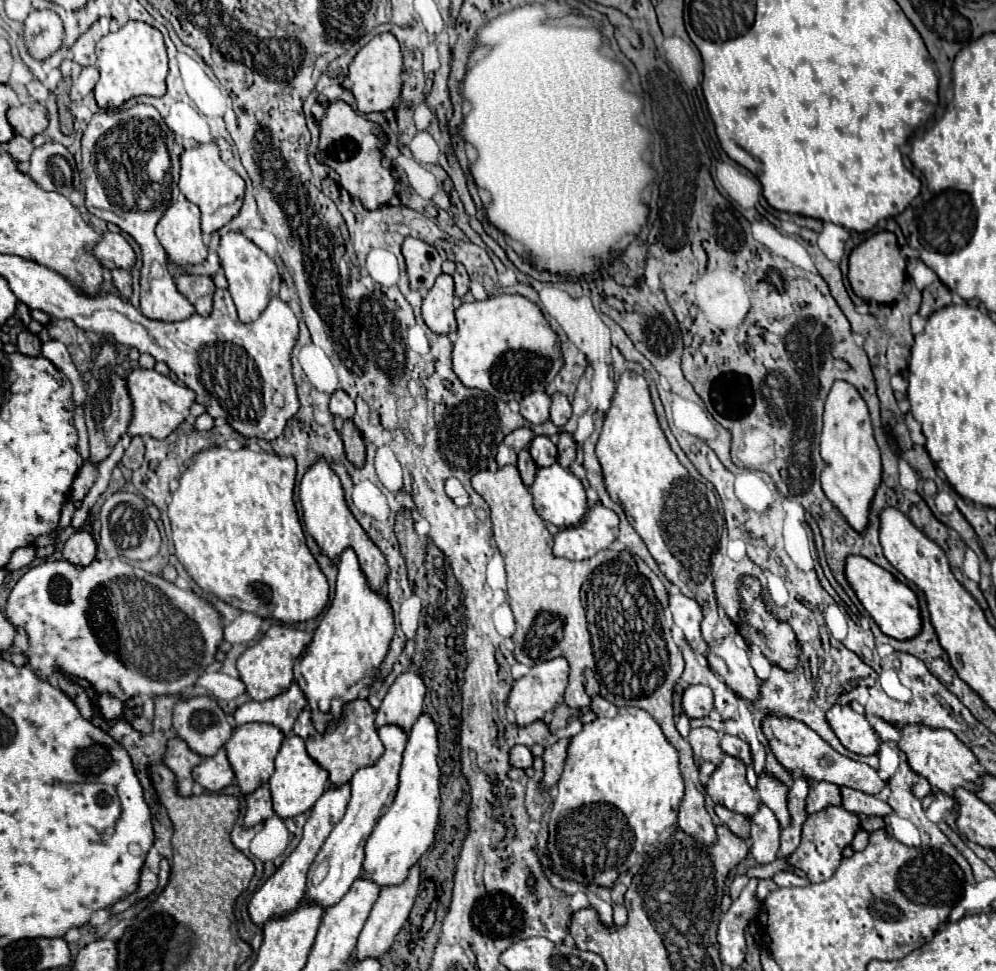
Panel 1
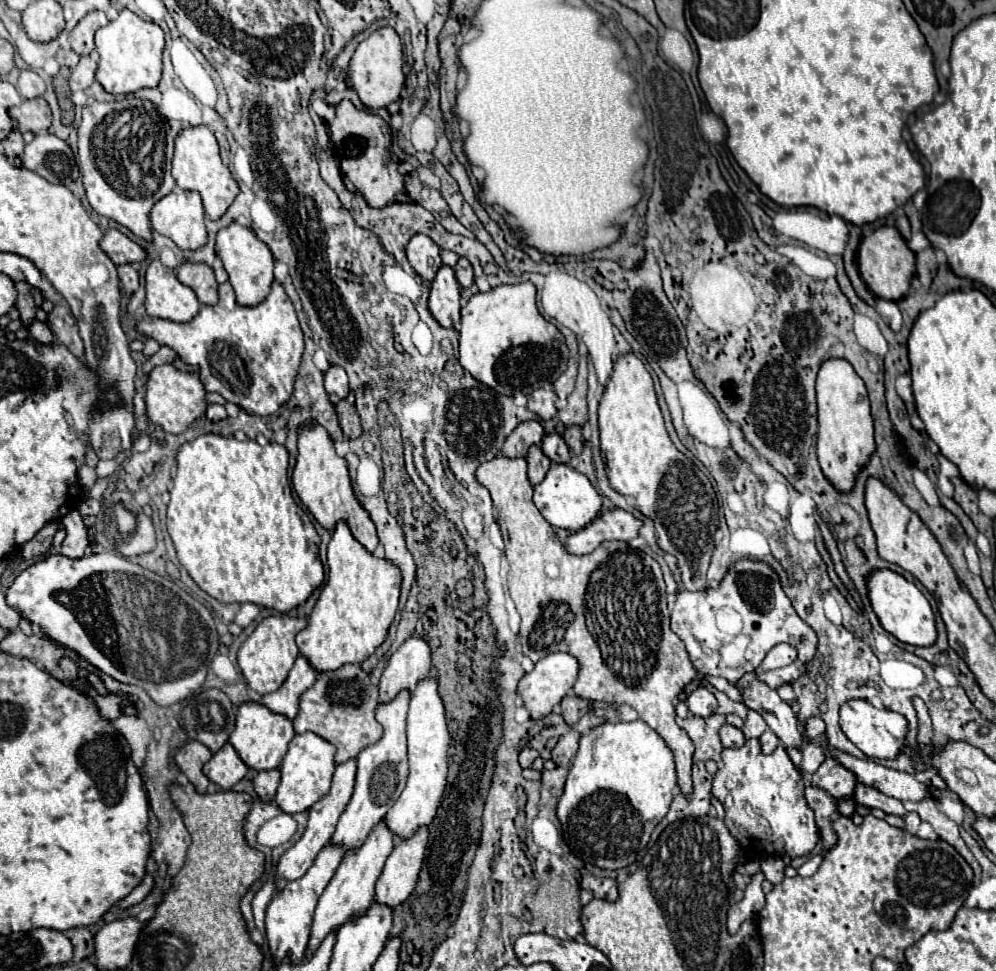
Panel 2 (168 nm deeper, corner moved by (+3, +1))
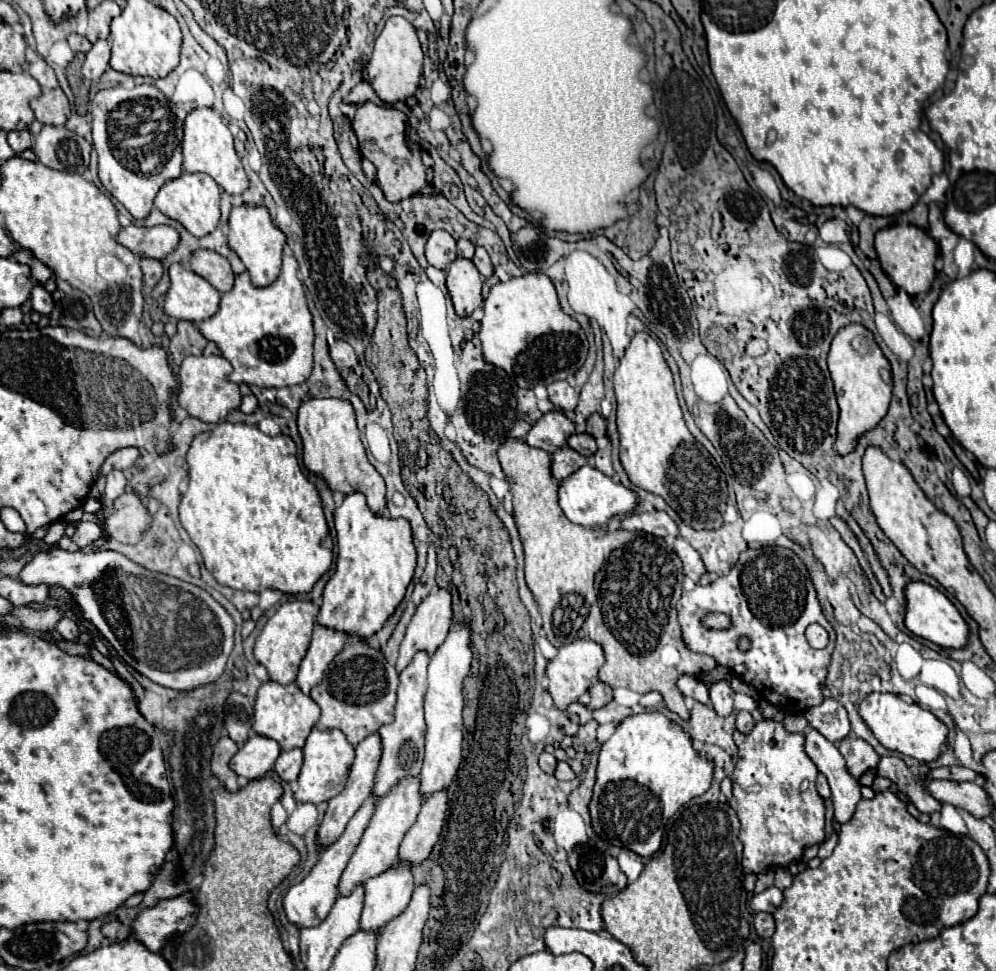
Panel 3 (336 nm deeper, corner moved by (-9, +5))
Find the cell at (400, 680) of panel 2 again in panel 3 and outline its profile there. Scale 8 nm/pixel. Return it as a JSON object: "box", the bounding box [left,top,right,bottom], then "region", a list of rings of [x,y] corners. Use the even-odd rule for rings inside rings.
{"box":[397,589,451,671],"region":[[[447,589],[431,591],[417,605],[413,619],[407,625],[407,633],[399,649],[397,671],[403,671],[403,667],[407,667],[415,651],[427,651],[429,655],[433,655],[435,647],[439,647],[439,643],[443,643],[443,639],[447,637],[451,621],[451,593]]]}

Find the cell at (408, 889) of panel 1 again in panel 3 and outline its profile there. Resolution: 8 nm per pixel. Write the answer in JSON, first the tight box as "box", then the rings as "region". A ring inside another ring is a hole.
{"box":[399,789,447,865],"region":[[[441,789],[433,793],[429,799],[425,799],[417,821],[403,837],[399,859],[407,859],[407,863],[415,865],[431,853],[431,847],[435,845],[435,839],[439,839],[439,831],[443,829],[447,801],[447,789]]]}

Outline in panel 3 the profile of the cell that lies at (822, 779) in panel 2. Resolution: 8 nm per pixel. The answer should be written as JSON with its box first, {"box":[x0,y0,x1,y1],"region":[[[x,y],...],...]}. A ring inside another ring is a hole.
{"box":[839,737,879,779],"region":[[[845,737],[839,743],[839,751],[843,753],[847,769],[855,779],[859,779],[867,769],[877,767],[879,763],[879,755],[875,753],[875,749],[865,739],[859,737]]]}

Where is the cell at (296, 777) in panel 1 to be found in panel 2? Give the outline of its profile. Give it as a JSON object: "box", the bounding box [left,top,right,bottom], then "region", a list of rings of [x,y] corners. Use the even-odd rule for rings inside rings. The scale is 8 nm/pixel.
{"box":[275,733,335,815],"region":[[[303,733],[303,735],[293,737],[293,741],[289,743],[289,749],[279,765],[281,783],[279,783],[279,789],[275,795],[275,803],[279,805],[281,811],[285,811],[289,815],[307,811],[313,803],[317,803],[329,791],[331,777],[335,771],[333,755],[335,755],[335,747],[315,733]]]}

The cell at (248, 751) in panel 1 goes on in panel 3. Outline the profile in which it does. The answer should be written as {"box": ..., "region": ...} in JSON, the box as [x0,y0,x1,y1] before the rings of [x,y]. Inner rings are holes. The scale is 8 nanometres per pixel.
{"box":[253,681,321,751],"region":[[[265,681],[259,687],[257,701],[255,701],[255,723],[253,723],[253,729],[259,735],[275,739],[281,745],[283,751],[289,751],[289,749],[305,745],[315,721],[319,719],[319,715],[321,715],[319,705],[309,695],[305,695],[295,683],[279,685],[275,681]]]}

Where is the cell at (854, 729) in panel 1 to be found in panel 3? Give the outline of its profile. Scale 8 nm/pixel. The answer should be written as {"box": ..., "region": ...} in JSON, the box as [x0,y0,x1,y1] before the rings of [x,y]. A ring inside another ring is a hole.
{"box":[861,693,949,763],"region":[[[871,693],[861,703],[861,717],[887,749],[909,755],[921,763],[937,761],[941,747],[947,743],[949,727],[941,719],[937,719],[929,709],[923,709],[917,703],[907,703],[893,693]]]}

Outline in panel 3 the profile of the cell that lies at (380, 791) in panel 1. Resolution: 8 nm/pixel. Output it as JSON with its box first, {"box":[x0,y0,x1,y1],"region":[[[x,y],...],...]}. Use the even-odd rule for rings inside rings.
{"box":[373,651,429,799],"region":[[[419,651],[413,655],[411,663],[399,673],[399,691],[397,691],[397,705],[395,705],[395,719],[379,729],[383,739],[383,755],[381,765],[377,771],[377,781],[373,793],[381,799],[401,777],[415,775],[421,771],[423,763],[423,745],[425,745],[425,719],[423,719],[423,701],[427,693],[427,665],[429,655]]]}

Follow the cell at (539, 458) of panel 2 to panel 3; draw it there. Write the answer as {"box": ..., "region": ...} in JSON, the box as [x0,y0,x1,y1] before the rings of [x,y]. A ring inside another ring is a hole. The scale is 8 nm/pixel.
{"box":[551,447,587,481],"region":[[[563,447],[557,453],[553,453],[551,471],[553,471],[553,477],[557,481],[563,481],[569,475],[573,475],[577,469],[581,469],[583,465],[587,465],[587,457],[585,455],[579,455],[571,447]]]}

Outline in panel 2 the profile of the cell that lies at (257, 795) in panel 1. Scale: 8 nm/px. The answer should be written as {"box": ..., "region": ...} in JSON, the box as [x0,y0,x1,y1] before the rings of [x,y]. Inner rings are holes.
{"box":[253,769,279,803],"region":[[[271,769],[271,771],[261,771],[261,773],[257,773],[255,779],[253,779],[253,787],[255,787],[257,797],[259,797],[263,803],[273,801],[275,791],[277,791],[277,787],[279,787],[279,771],[277,771],[277,769]]]}

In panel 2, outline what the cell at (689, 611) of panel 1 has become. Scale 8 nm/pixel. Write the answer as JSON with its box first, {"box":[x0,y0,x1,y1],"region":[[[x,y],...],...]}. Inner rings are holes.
{"box":[671,559,817,689],"region":[[[741,559],[733,567],[735,573],[727,573],[717,589],[709,587],[695,593],[679,591],[671,611],[671,629],[685,643],[691,663],[699,673],[725,677],[733,685],[737,683],[739,675],[757,671],[771,647],[777,643],[789,643],[797,649],[797,659],[789,667],[759,671],[757,675],[773,689],[795,681],[815,655],[817,637],[813,629],[799,619],[791,607],[791,601],[781,591],[779,577],[769,565],[763,561]]]}

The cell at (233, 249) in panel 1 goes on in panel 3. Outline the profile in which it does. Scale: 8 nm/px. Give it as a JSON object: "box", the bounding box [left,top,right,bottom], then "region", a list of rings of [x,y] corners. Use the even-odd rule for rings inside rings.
{"box":[229,207,285,287],"region":[[[233,207],[229,217],[229,247],[241,257],[245,263],[253,283],[257,287],[265,287],[267,283],[273,283],[279,277],[281,271],[281,251],[285,245],[285,233],[273,225],[271,215],[267,207]]]}

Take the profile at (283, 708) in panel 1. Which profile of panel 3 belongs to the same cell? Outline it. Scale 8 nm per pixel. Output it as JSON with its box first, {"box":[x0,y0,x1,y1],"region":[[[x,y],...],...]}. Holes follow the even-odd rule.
{"box":[295,623,349,693],"region":[[[319,623],[315,625],[309,651],[301,661],[299,675],[295,679],[295,683],[301,687],[303,693],[309,693],[311,687],[317,685],[319,679],[323,679],[323,671],[327,669],[327,663],[331,663],[331,659],[343,649],[347,639],[349,635],[345,631],[329,629]]]}

